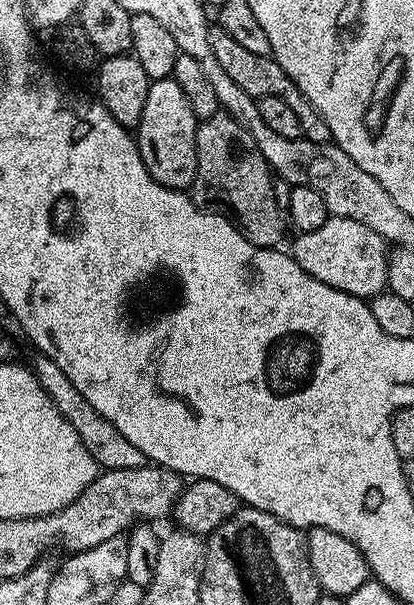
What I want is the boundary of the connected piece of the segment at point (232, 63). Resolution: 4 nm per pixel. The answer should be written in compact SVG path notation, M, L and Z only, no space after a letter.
M217 26L210 29L210 45L212 54L216 54L216 62L220 62L220 66L224 66L224 74L228 74L228 78L232 78L232 82L236 82L236 86L240 86L240 90L244 90L244 94L253 96L255 100L265 96L284 98L284 102L288 102L288 106L292 106L296 118L300 118L302 135L305 139L317 144L331 143L328 122L324 122L324 118L320 118L320 114L312 106L312 102L308 102L308 98L304 98L304 94L300 94L296 82L292 82L292 78L288 78L288 74L284 74L284 70L275 62L273 56L251 54L248 49L235 42L223 28Z

